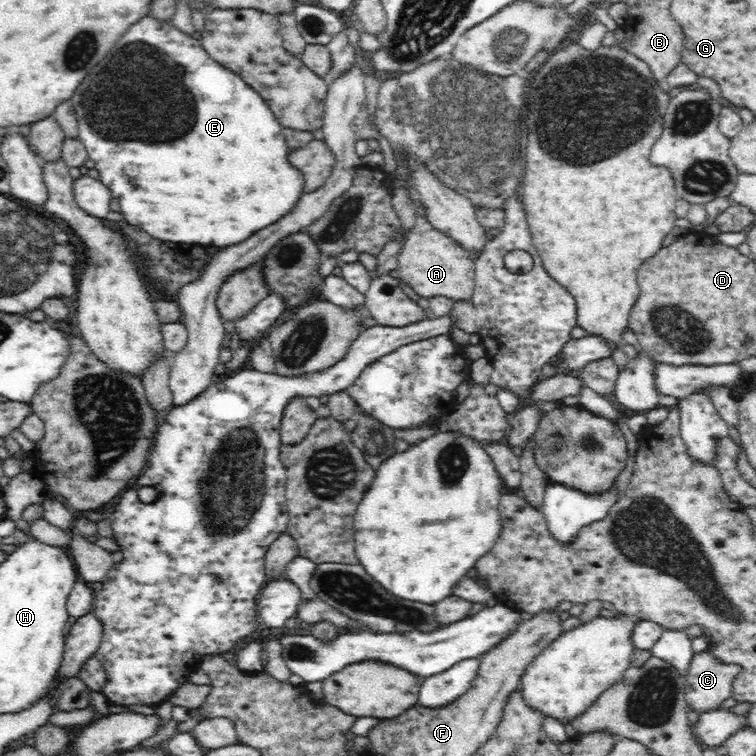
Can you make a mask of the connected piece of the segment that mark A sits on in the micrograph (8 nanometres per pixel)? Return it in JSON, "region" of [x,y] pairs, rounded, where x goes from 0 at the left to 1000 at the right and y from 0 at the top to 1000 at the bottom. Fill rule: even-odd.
{"region":[[[552,288],[534,315],[526,336],[526,369],[540,376],[550,389],[569,394],[589,392],[598,397],[620,396],[626,390],[628,345],[622,335],[589,307],[579,306],[565,291]]]}

